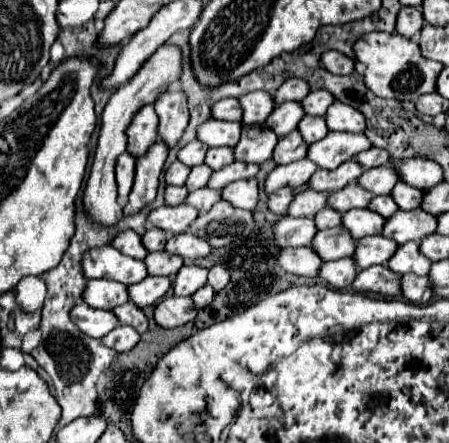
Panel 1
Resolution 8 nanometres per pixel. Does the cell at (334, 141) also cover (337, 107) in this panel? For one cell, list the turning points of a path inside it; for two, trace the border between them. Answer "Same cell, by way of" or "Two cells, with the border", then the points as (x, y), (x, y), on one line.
Two cells, with the border (328, 131), (348, 132), (350, 134), (364, 133)

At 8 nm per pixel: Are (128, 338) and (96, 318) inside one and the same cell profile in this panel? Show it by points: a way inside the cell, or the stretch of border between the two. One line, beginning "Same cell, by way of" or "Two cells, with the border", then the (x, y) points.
Two cells, with the border (101, 340), (103, 337), (105, 337), (105, 335), (107, 335), (107, 333), (113, 331), (113, 329), (116, 326), (119, 326), (120, 324)

